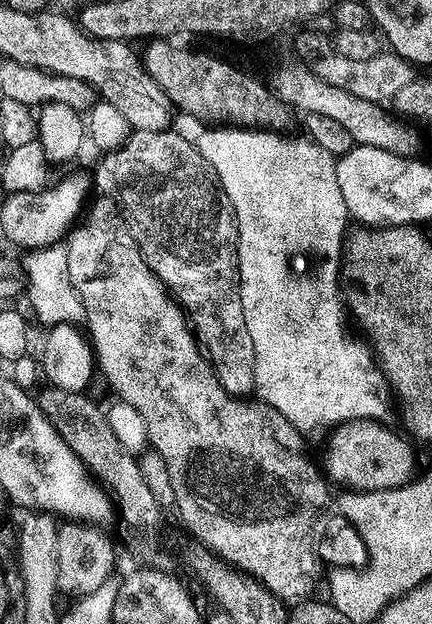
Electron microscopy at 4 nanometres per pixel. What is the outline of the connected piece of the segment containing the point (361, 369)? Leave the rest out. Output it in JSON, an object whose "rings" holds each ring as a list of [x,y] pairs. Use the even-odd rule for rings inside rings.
{"rings":[[[179,115],[173,121],[174,132],[179,133],[186,141],[193,143],[197,151],[213,167],[217,180],[229,195],[235,208],[235,222],[239,228],[239,294],[241,307],[245,311],[245,327],[249,327],[249,339],[253,339],[253,359],[255,360],[255,387],[254,392],[258,400],[272,405],[293,427],[300,431],[319,429],[322,425],[333,427],[352,419],[375,419],[380,416],[383,401],[379,398],[381,374],[373,360],[373,354],[362,340],[354,341],[347,337],[343,330],[345,321],[345,306],[339,287],[339,263],[343,260],[343,242],[349,232],[349,214],[345,207],[345,199],[341,199],[341,187],[337,185],[336,157],[329,151],[317,147],[313,140],[294,141],[291,137],[283,137],[279,131],[252,131],[238,127],[212,127],[210,124],[199,121],[196,117]]]}

